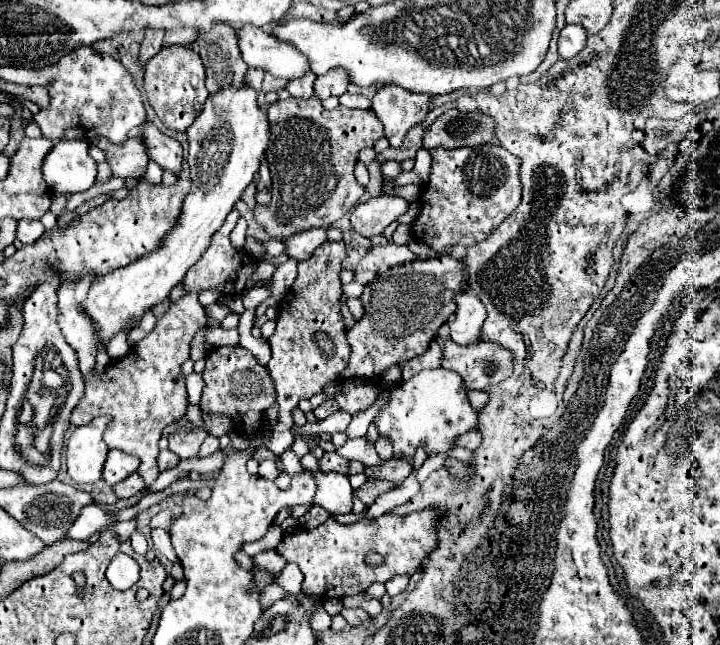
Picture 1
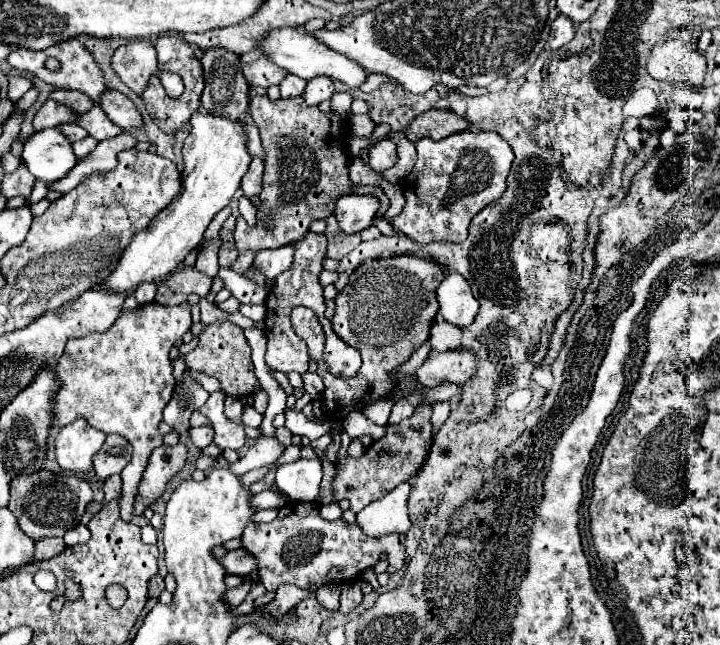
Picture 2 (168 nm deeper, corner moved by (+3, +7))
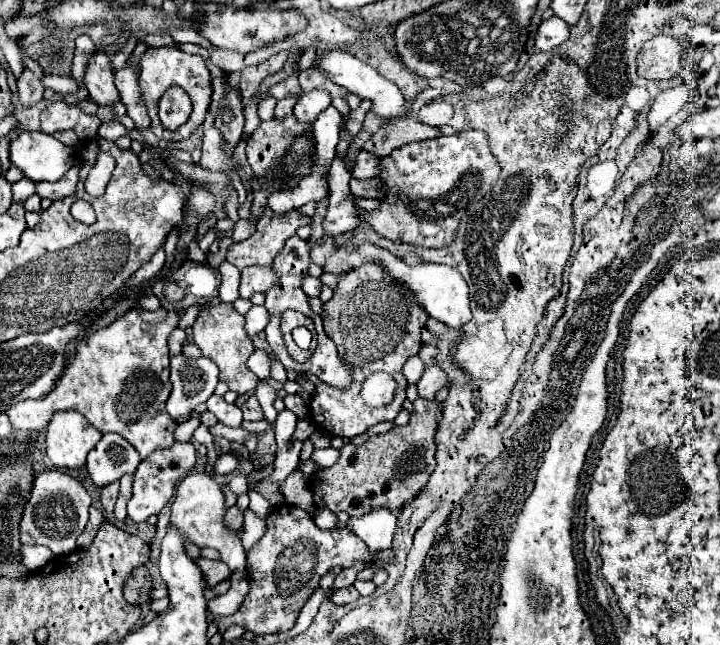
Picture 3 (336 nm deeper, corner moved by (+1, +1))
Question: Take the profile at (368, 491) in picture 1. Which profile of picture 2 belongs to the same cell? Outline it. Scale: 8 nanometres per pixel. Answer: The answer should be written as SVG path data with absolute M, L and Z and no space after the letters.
M431 405L415 407L415 413L401 423L387 423L385 435L369 445L361 457L347 455L343 461L335 461L335 479L333 479L333 499L349 499L351 511L359 513L365 505L375 499L381 499L385 493L395 489L399 483L409 481L425 463L429 445L433 441L431 427Z

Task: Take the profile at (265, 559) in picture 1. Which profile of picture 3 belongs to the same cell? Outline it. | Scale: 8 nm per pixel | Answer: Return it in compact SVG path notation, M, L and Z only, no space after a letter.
M199 557L199 559L197 559L197 565L205 571L205 577L209 579L209 587L215 587L217 583L229 579L231 573L233 573L223 561L211 561L211 559Z

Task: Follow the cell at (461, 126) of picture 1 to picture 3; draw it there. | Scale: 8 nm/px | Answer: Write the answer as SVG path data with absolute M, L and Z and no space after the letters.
M401 117L401 119L393 119L391 123L387 123L385 127L381 127L365 145L363 149L375 153L377 157L385 157L389 155L393 149L399 149L405 143L411 141L425 141L425 139L437 139L443 133L437 127L425 125L417 119L411 117Z

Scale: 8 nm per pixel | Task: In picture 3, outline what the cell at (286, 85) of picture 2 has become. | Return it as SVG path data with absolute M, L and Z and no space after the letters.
M287 95L285 99L281 99L281 101L277 103L277 107L275 107L275 117L277 117L277 119L283 119L283 117L291 115L295 103L297 103L297 97L295 97L295 95Z

